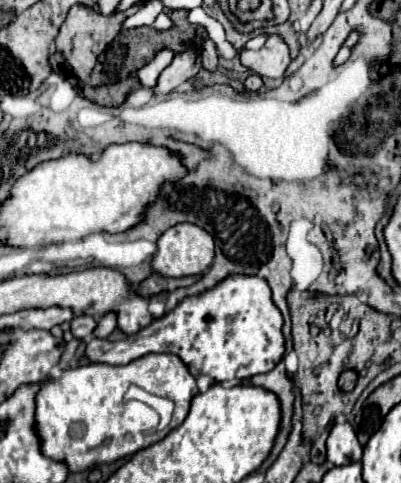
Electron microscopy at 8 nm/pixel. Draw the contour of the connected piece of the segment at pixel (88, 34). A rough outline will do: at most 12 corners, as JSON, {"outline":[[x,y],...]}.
{"outline":[[144,2],[104,16],[72,8],[56,50],[86,80],[122,22]]}

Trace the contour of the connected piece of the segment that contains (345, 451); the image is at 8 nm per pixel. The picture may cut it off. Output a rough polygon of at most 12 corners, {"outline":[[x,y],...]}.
{"outline":[[348,422],[334,424],[326,440],[336,466],[358,462],[362,446]]}

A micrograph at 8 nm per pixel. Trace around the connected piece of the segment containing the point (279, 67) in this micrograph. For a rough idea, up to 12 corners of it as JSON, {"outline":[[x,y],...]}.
{"outline":[[274,34],[240,62],[264,78],[284,78],[290,54]]}

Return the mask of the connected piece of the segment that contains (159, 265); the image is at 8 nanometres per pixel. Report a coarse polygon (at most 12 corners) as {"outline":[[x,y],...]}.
{"outline":[[196,224],[158,238],[152,270],[166,278],[202,274],[214,238]]}

